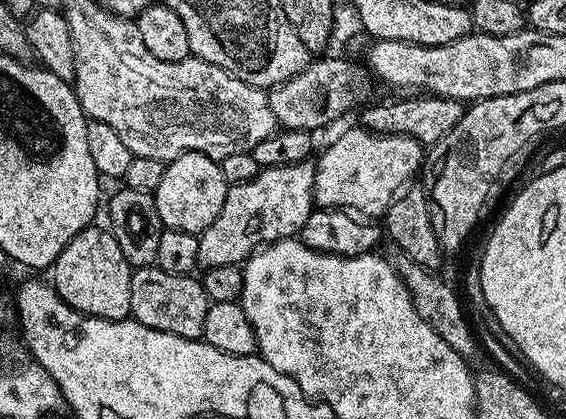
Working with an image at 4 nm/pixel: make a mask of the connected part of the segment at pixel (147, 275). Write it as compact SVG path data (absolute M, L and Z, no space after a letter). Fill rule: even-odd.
M138 267L130 274L132 279L132 307L130 317L144 323L144 327L152 327L156 331L168 331L172 335L187 337L189 341L197 341L203 336L204 325L208 319L208 311L212 304L210 296L197 276L184 273L169 273L157 267Z

